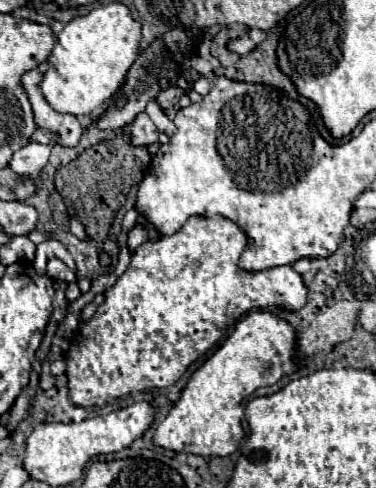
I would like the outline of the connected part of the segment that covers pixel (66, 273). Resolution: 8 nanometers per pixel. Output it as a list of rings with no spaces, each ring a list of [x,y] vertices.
[[[51,258],[49,260],[49,278],[55,280],[65,280],[67,283],[76,283],[77,276],[73,270],[69,270],[59,258]]]

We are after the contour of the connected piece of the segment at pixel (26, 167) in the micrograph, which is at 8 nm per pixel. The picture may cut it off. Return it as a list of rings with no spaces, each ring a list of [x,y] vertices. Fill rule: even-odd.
[[[29,142],[19,152],[13,154],[13,160],[9,162],[9,166],[21,176],[39,176],[43,166],[49,162],[51,148],[53,146],[49,146],[49,144]]]

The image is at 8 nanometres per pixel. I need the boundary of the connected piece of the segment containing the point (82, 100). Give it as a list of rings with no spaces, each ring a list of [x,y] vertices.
[[[107,4],[95,8],[87,16],[73,18],[59,32],[55,48],[51,50],[49,70],[45,72],[43,82],[39,86],[43,98],[59,114],[89,116],[95,108],[103,106],[121,88],[121,82],[125,82],[125,74],[129,72],[129,66],[133,66],[139,54],[139,42],[141,42],[141,24],[131,16],[129,8],[123,4]]]

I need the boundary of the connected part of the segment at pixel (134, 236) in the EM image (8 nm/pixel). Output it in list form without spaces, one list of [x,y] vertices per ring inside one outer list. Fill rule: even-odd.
[[[135,225],[128,233],[127,245],[131,254],[135,248],[147,240],[147,233],[142,225]]]

